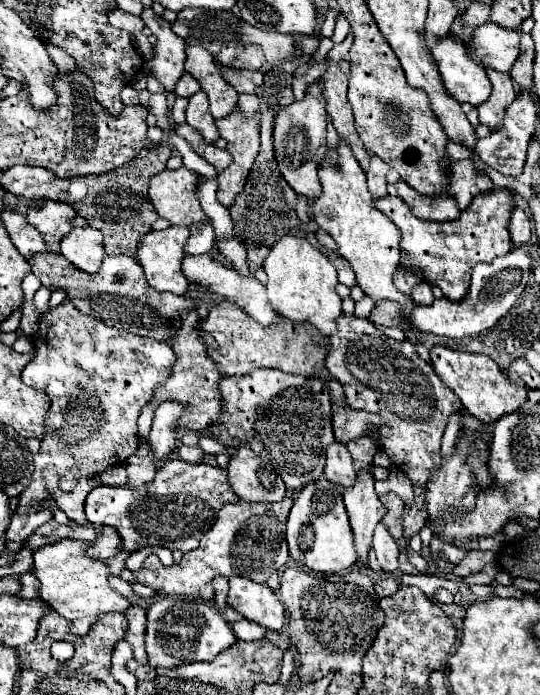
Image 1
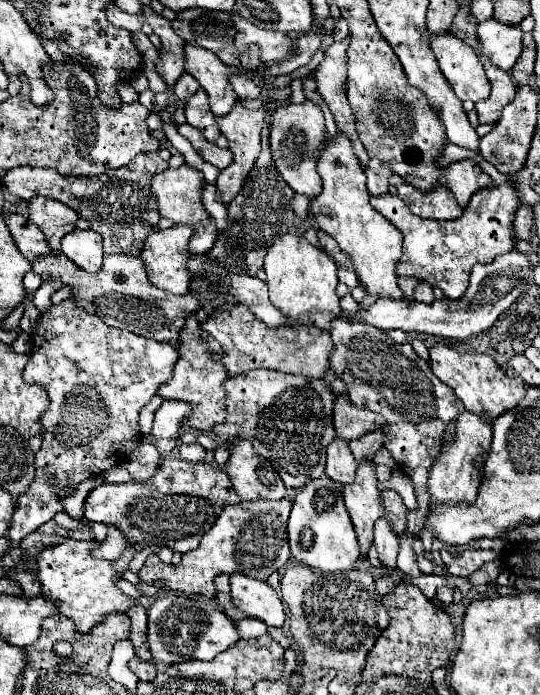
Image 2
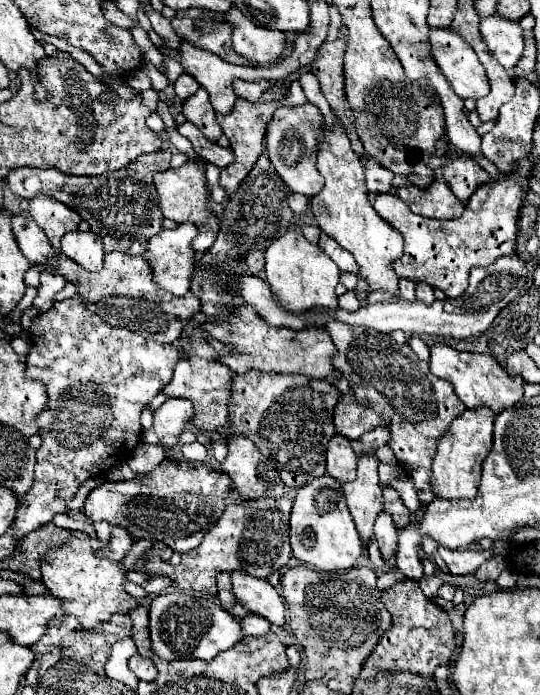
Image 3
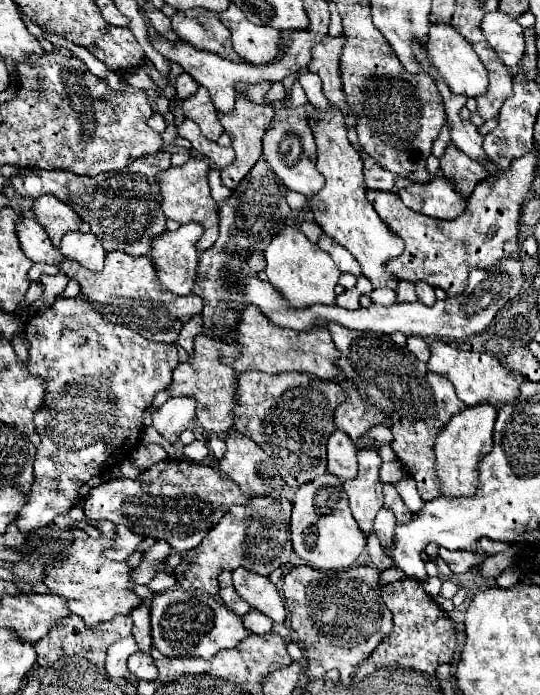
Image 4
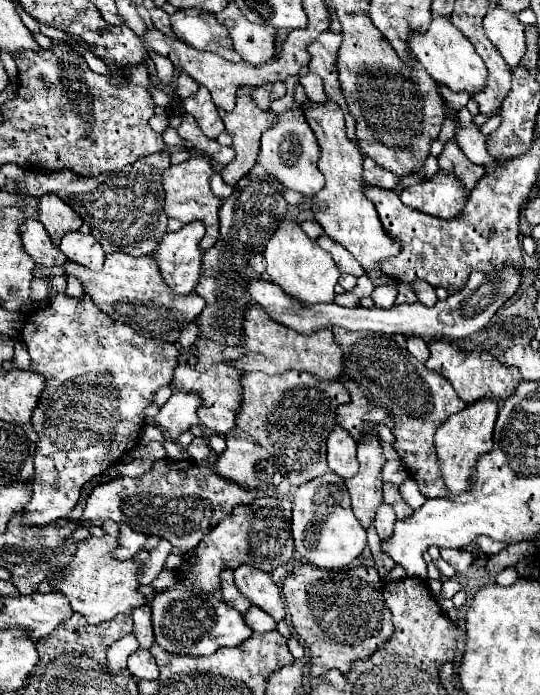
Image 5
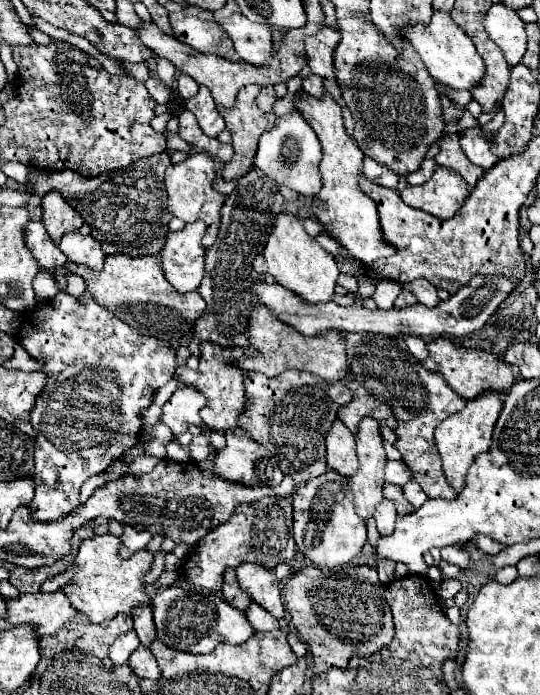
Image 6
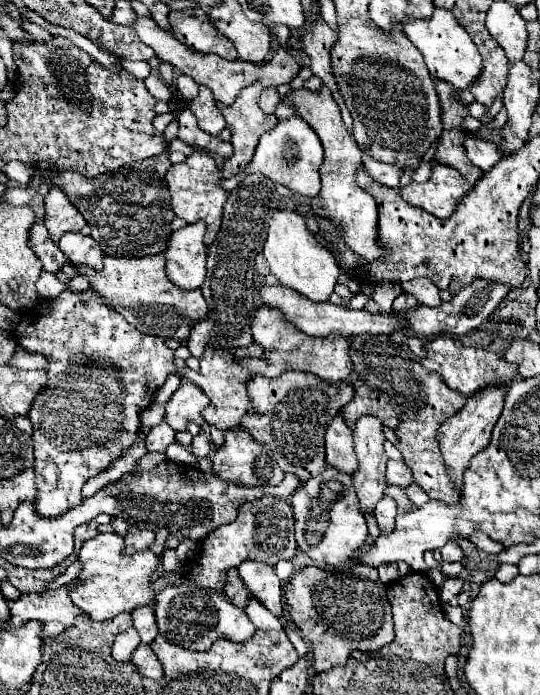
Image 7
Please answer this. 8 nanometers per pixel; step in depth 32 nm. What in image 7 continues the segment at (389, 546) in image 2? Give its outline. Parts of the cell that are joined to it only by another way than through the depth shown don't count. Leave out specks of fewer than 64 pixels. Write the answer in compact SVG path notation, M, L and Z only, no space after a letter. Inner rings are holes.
M384 496L374 508L374 516L378 520L380 532L390 532L394 528L396 518L396 500L392 496Z

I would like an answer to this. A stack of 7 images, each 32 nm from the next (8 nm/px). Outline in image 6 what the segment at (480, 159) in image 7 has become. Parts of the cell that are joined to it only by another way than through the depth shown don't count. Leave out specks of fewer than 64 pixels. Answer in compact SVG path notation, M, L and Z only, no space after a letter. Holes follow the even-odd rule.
M464 130L460 132L460 144L464 154L480 168L490 170L500 158L492 152L492 144L482 136L480 130Z

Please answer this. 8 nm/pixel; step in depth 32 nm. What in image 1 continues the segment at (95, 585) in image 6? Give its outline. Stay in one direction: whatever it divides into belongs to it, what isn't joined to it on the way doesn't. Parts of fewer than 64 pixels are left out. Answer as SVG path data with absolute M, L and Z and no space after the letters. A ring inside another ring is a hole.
M64 538L56 544L42 546L34 554L34 574L40 582L40 598L48 602L60 616L72 622L72 632L84 636L88 628L98 620L100 614L108 612L126 612L132 604L128 598L118 594L108 578L112 576L108 564L104 560L94 560L86 556L90 542Z

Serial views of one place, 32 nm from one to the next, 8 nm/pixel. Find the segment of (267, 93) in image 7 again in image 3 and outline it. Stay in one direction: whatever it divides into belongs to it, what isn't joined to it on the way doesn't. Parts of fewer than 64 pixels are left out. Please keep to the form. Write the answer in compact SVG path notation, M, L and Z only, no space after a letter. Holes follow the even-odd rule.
M236 80L234 88L236 88L238 96L242 96L242 98L246 98L250 102L260 102L262 94L268 90L268 82L266 80L264 82L240 82L240 80Z

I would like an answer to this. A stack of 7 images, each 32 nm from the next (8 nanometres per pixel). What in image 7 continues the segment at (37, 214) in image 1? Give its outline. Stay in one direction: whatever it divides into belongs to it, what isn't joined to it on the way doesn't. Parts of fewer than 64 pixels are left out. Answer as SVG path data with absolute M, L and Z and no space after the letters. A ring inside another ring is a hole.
M50 188L50 192L44 198L46 202L46 218L44 224L50 232L50 238L58 244L60 236L64 232L78 232L86 226L82 214L76 210L76 206L68 200L66 192L62 188Z

